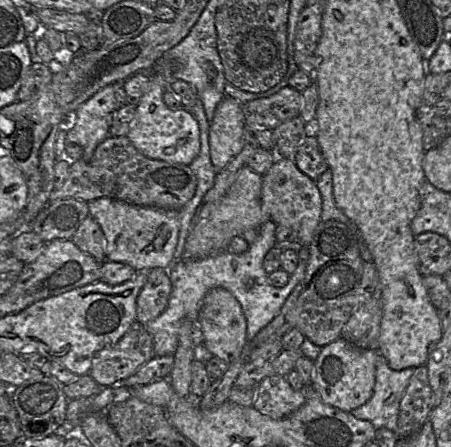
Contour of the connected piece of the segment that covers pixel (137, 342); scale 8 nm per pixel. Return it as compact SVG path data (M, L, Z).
M135 322L112 347L99 352L88 375L101 387L117 385L154 355L153 338L142 323Z

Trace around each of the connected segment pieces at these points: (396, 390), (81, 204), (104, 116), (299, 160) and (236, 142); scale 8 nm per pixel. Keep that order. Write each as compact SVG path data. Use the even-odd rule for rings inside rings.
M380 353L376 361L375 385L371 398L351 413L370 421L376 429L396 431L400 403L415 368L393 370Z
M74 198L48 201L33 220L30 229L44 242L55 239L71 240L88 215L86 201Z
M116 82L103 87L91 98L80 104L74 112L66 116L64 128L67 131L67 142L83 148L82 159L85 162L89 162L96 147L110 137L111 115L119 108L114 98L114 92L121 86L123 87L123 82Z
M313 132L299 145L294 162L301 172L315 182L329 168Z
M225 96L216 107L209 128L210 158L216 173L223 170L246 143L242 107L242 103L230 96Z

